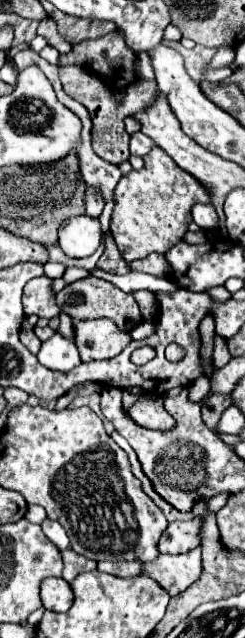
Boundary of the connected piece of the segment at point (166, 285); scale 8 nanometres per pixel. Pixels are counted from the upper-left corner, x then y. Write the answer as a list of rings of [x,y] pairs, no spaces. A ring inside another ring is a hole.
[[[97,268],[91,274],[97,276],[97,278],[103,278],[103,280],[109,280],[111,284],[119,286],[123,292],[149,290],[149,292],[171,294],[171,292],[180,288],[170,278],[155,278],[155,276],[149,276],[149,274],[133,274],[133,272],[129,272],[125,276],[109,276],[109,274],[105,274],[105,272],[97,270]]]

